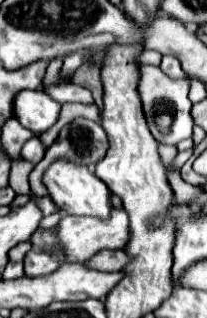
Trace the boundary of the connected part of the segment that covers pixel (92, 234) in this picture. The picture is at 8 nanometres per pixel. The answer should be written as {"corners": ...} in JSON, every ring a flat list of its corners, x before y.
{"corners":[[117,207,111,209,111,217,107,217,107,221,99,221,97,217,65,215,59,223,61,247,63,247,63,253,67,255,67,259,71,263,89,261,99,249,121,249,123,245,127,245,127,237,131,237,129,217,127,217,125,209,117,209]]}

